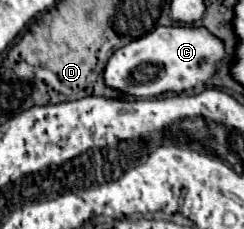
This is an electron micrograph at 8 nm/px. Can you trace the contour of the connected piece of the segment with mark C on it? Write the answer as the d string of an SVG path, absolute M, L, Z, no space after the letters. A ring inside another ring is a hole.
M170 25L156 27L152 33L120 47L108 61L104 81L124 95L156 97L168 89L194 89L216 75L220 61L226 57L224 41L206 27Z

